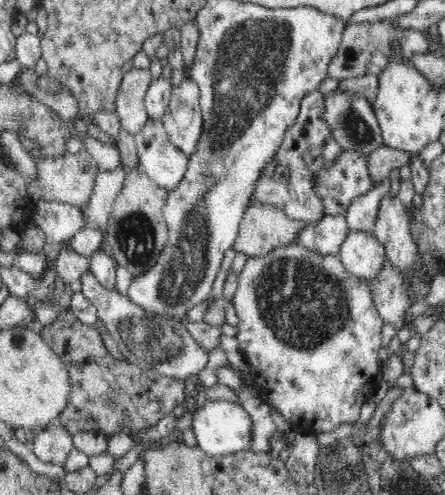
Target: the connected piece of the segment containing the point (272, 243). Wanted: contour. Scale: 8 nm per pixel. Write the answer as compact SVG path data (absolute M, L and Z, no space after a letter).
M250 201L248 208L239 224L238 237L234 242L233 250L243 252L248 257L264 256L270 254L274 249L288 245L296 245L300 232L306 225L310 224L308 219L296 219L287 215L282 208L270 203Z

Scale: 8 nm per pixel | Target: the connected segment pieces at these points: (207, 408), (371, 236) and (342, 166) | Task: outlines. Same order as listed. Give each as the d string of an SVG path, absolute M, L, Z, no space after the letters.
M229 399L207 400L204 406L197 409L190 424L198 440L198 447L212 457L225 456L230 458L240 451L250 451L253 441L253 422L244 406Z
M349 230L348 236L338 252L339 259L343 262L346 270L361 279L374 280L386 260L385 247L375 238L375 234L370 231Z
M346 150L324 167L328 167L328 170L324 170L316 182L316 190L322 196L328 212L324 216L345 215L349 204L356 197L374 188L367 166L367 155L361 151Z

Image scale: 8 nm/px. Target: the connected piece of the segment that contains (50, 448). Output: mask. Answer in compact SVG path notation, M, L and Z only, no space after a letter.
M59 421L50 423L35 434L31 448L36 457L46 464L64 464L72 449L73 436Z

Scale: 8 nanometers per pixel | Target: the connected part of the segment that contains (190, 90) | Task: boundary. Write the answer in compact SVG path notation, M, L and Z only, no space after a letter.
M184 78L175 88L167 112L161 119L170 142L189 157L198 148L198 140L202 134L199 95L198 85Z

